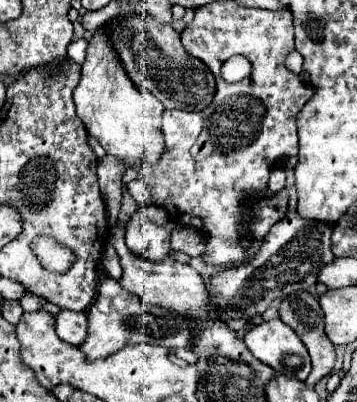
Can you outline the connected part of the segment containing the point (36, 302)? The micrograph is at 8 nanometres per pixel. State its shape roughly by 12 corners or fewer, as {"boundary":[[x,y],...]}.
{"boundary":[[27,293],[19,301],[24,312],[41,308],[40,299]]}

